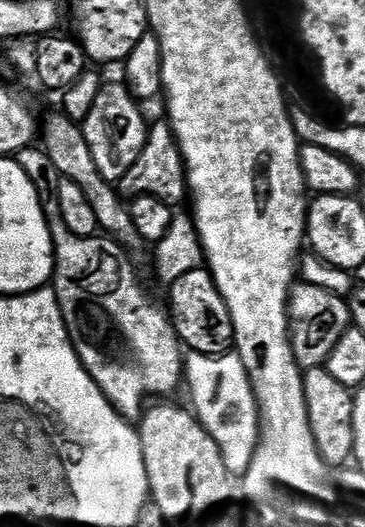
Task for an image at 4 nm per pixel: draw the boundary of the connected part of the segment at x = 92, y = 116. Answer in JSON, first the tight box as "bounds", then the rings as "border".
{"bounds":[80,81,148,184],"border":[[[106,81],[103,82],[88,117],[80,124],[84,141],[88,141],[88,149],[92,149],[92,158],[96,160],[100,173],[104,173],[110,183],[117,184],[118,179],[124,177],[132,165],[136,165],[136,157],[140,157],[146,144],[148,119],[142,116],[138,107],[141,107],[139,100],[131,95],[125,82]]]}

